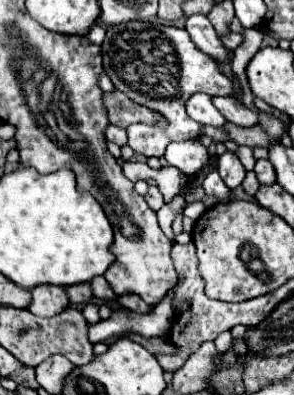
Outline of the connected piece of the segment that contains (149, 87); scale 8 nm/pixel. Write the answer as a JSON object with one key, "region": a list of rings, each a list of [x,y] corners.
{"region":[[[128,22],[112,26],[106,30],[106,38],[102,42],[102,60],[104,60],[104,72],[112,80],[114,88],[126,92],[134,102],[160,112],[170,122],[166,128],[156,128],[148,124],[132,124],[126,128],[130,148],[144,156],[162,158],[170,142],[188,140],[200,132],[202,124],[188,118],[184,110],[184,102],[192,94],[196,92],[206,92],[208,96],[232,94],[232,82],[218,70],[216,62],[210,56],[206,56],[194,46],[184,28],[152,22]]]}

